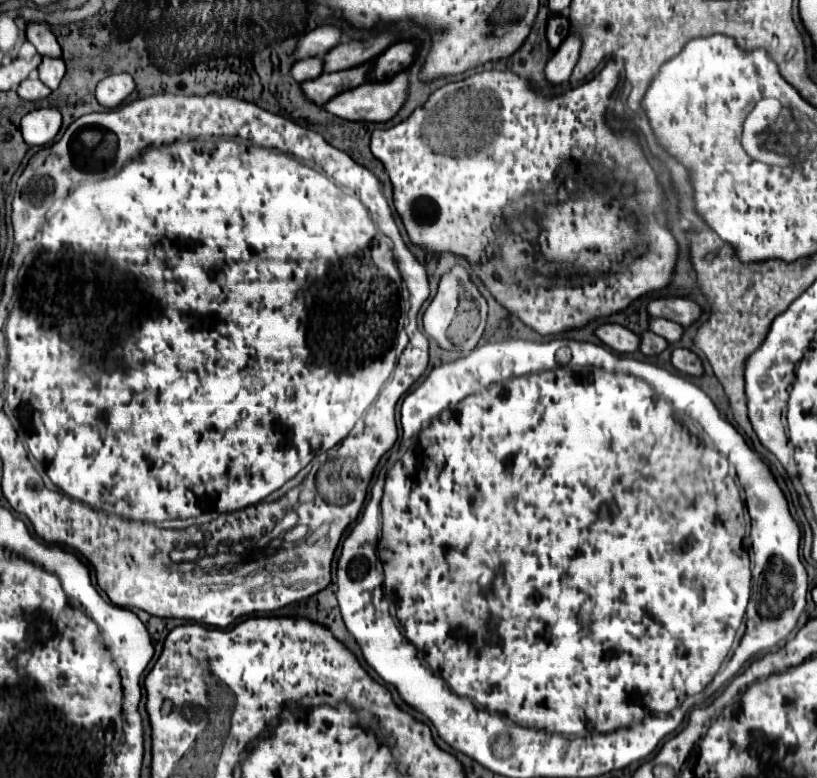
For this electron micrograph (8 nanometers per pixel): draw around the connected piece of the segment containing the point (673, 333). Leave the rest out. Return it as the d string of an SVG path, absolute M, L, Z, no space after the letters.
M652 318L652 320L650 320L650 330L656 332L658 336L666 338L670 344L672 344L672 342L678 342L678 340L682 338L682 332L684 332L684 328L682 328L680 324L670 322L670 320L666 320L666 318Z

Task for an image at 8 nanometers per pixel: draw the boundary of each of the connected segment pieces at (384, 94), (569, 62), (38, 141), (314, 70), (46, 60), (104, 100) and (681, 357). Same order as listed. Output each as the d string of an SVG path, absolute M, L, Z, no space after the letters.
M400 70L386 82L364 82L352 90L346 90L344 94L338 94L328 102L324 108L344 120L354 120L354 122L388 122L398 114L398 110L404 106L408 98L408 72Z
M570 34L560 48L556 50L556 54L552 56L552 60L546 66L546 78L550 84L560 84L566 82L580 58L580 48L582 48L582 40L576 38L576 34Z
M38 108L22 118L22 136L28 146L44 146L54 140L62 124L62 114L56 108Z
M306 58L306 60L298 60L296 66L292 66L292 76L298 82L318 78L322 72L324 72L324 58Z
M44 56L40 66L38 66L38 74L40 74L40 80L50 88L50 90L56 90L62 76L64 76L66 68L64 68L64 60L62 58L50 58L50 56Z
M126 72L114 74L114 76L108 76L98 82L96 98L102 106L116 108L118 104L122 104L126 100L126 96L130 96L134 92L134 88L136 88L136 84L130 74L126 74Z
M676 348L672 352L672 364L674 364L674 368L678 368L680 372L684 372L688 376L702 376L704 374L700 358L692 350L686 350L686 348Z

